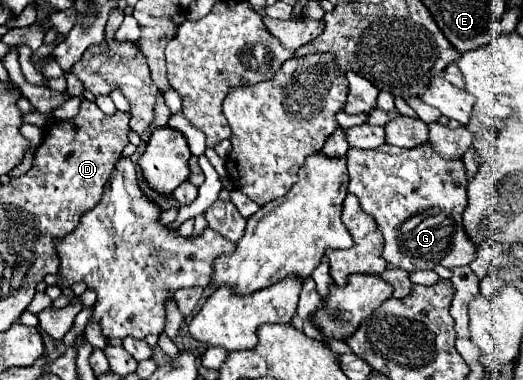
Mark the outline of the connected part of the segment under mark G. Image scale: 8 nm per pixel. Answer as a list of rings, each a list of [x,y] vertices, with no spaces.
[[[425,143],[415,149],[401,149],[391,145],[381,145],[379,149],[349,149],[349,193],[353,193],[361,207],[375,219],[383,233],[383,259],[395,267],[409,273],[433,269],[435,265],[455,267],[469,265],[475,259],[477,247],[471,243],[463,229],[463,211],[467,207],[467,177],[463,161],[443,159],[435,149]]]

